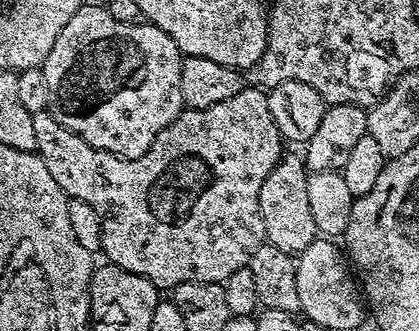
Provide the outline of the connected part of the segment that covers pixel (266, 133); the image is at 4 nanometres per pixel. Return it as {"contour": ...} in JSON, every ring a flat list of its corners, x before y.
{"contour":[[244,86,231,98,225,98,223,102,217,102,208,108,187,108,180,112,176,120,169,122,169,126,165,126,165,130,161,130,161,134,157,134,157,138,153,138,153,146,149,146,149,150,145,150,143,156,132,160,89,146,89,142,85,142,85,138,81,138,77,134,73,134,73,130,61,126,61,122,57,122,57,118,53,118,48,111,34,113,33,131,37,138,35,152,45,162,49,174,53,174,57,186,61,186,61,190,67,193,70,199,89,202,89,206,93,206,93,210,97,210,97,218,101,218,101,252,102,255,107,255,104,256,106,263,121,266,121,270,129,270,133,274,141,274,141,278,149,278,149,282,153,282,155,287,160,290,176,288,181,282,223,284,234,271,250,265,253,250,257,250,257,246,264,243,265,240,265,222,259,201,261,182,269,176,269,170,280,160,285,151,285,141,277,130,277,122,273,122,273,114,269,114,267,92,262,87,254,87]]}

